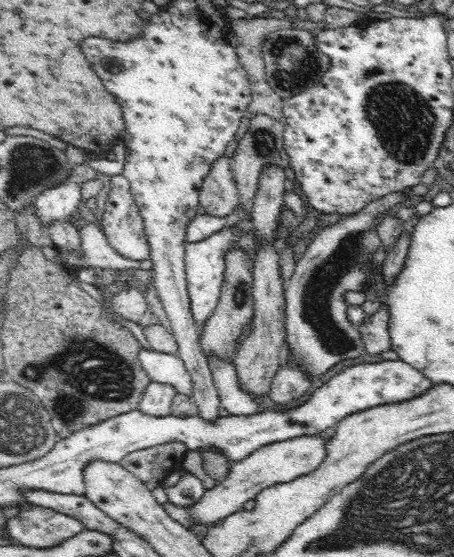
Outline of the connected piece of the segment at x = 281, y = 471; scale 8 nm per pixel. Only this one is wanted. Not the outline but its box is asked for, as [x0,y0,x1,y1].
[164,436,327,536]

